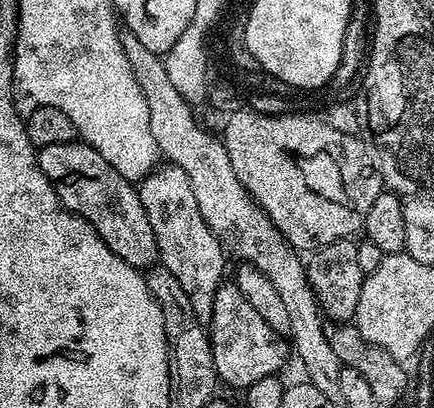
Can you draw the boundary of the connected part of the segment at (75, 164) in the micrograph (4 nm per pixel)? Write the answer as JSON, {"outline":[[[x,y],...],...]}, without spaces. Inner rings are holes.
{"outline":[[[78,138],[72,142],[56,142],[56,146],[38,149],[38,161],[40,170],[44,170],[52,182],[62,205],[88,221],[116,258],[124,258],[128,266],[139,270],[149,269],[158,260],[156,234],[152,230],[152,222],[148,222],[137,187],[116,174],[116,170],[104,162],[103,156],[92,145],[84,144]]]}

